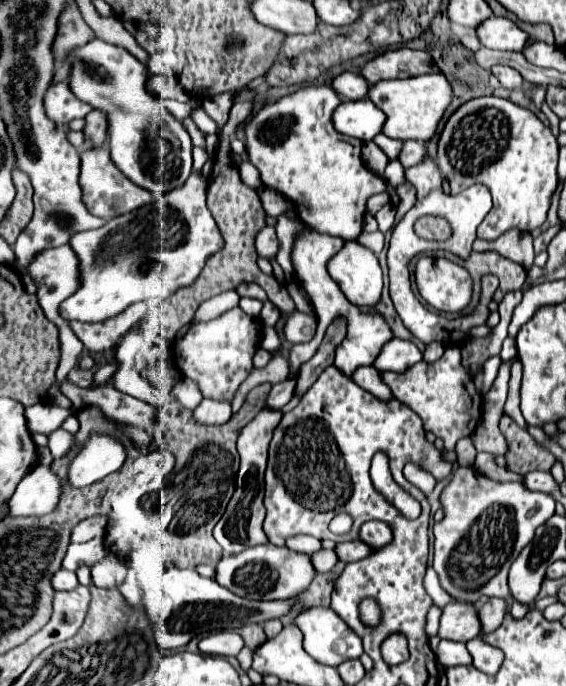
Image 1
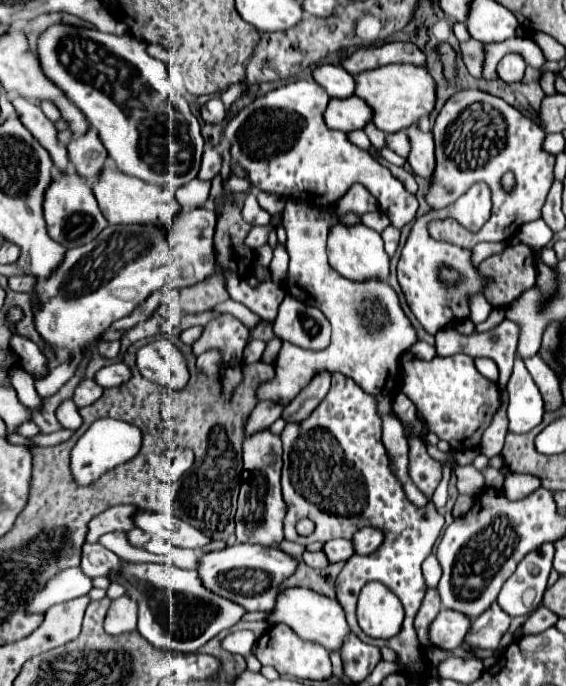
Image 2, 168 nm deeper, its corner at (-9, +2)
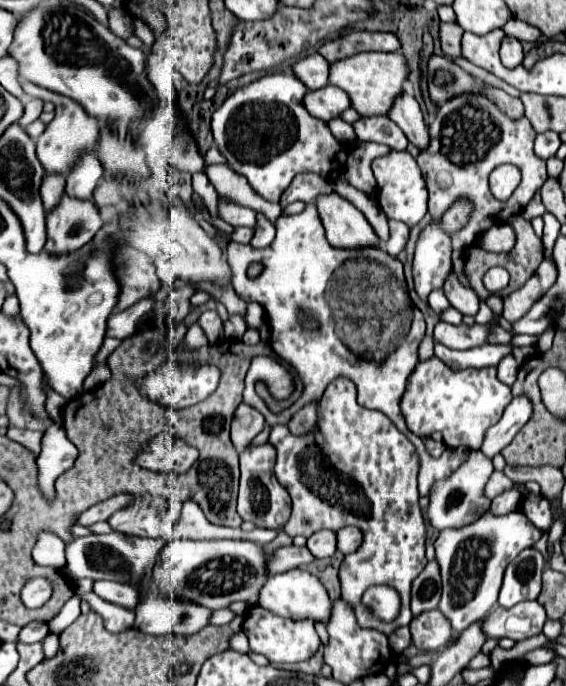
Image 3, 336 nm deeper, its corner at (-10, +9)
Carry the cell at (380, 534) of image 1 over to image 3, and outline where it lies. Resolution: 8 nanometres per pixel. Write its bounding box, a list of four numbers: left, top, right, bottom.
[337,527,361,555]

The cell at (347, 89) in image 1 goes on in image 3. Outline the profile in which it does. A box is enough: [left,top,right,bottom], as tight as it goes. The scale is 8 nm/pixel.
[291,53,329,89]

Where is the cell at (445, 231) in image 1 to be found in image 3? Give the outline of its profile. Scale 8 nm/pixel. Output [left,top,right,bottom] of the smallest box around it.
[417,93,547,251]

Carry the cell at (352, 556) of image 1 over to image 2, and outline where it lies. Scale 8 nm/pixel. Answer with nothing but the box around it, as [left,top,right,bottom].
[324,540,354,562]

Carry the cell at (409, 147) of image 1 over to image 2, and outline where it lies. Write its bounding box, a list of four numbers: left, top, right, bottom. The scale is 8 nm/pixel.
[386,132,410,158]

